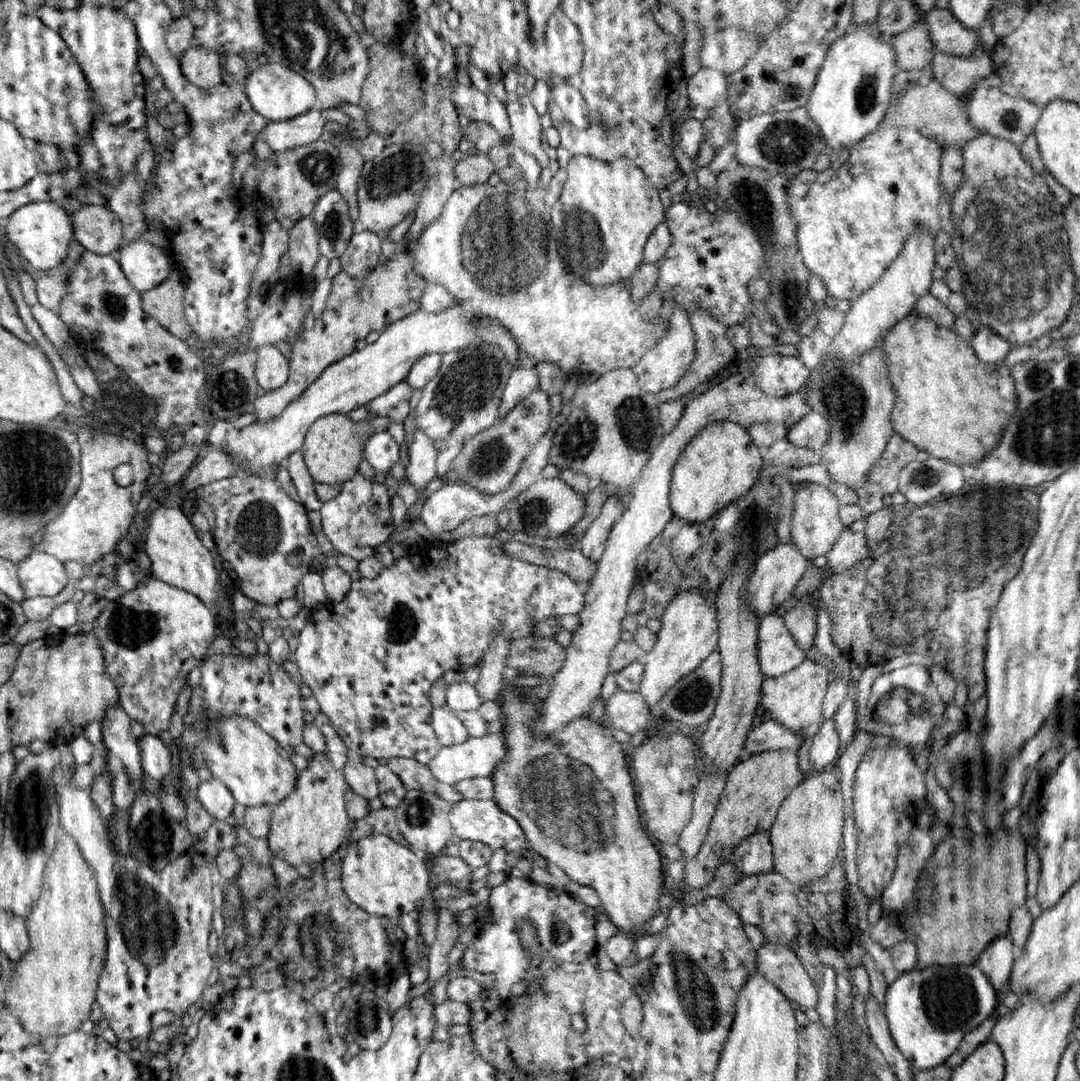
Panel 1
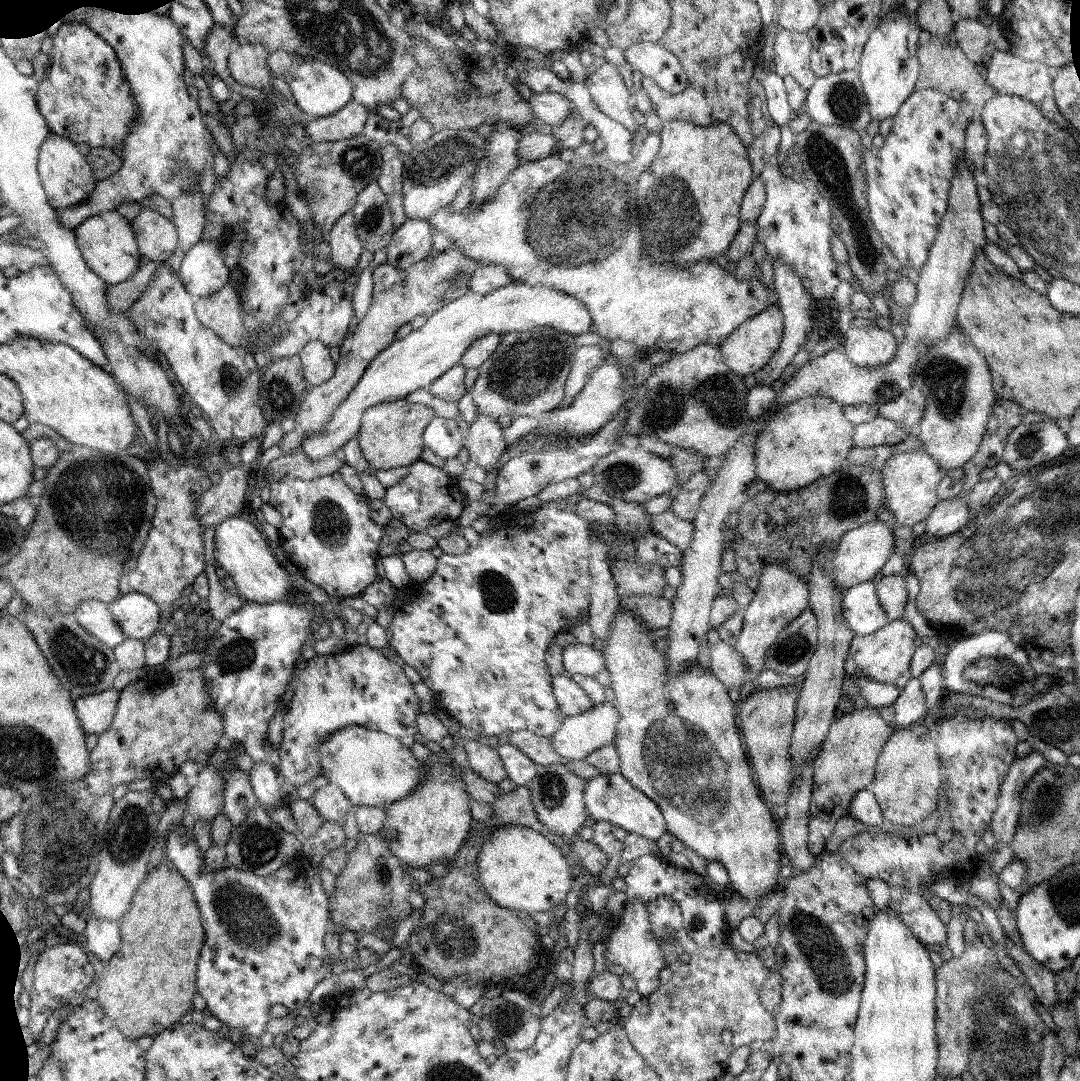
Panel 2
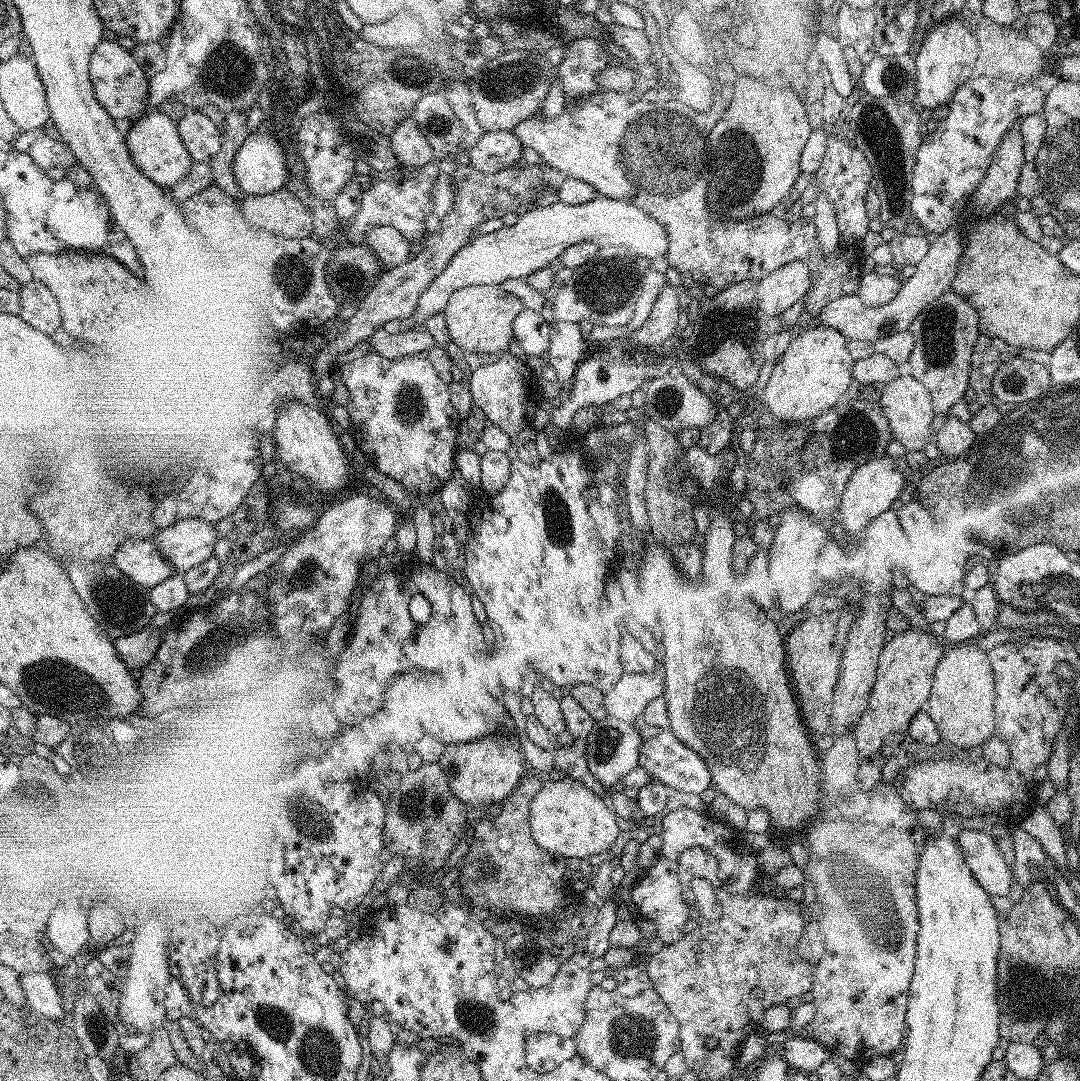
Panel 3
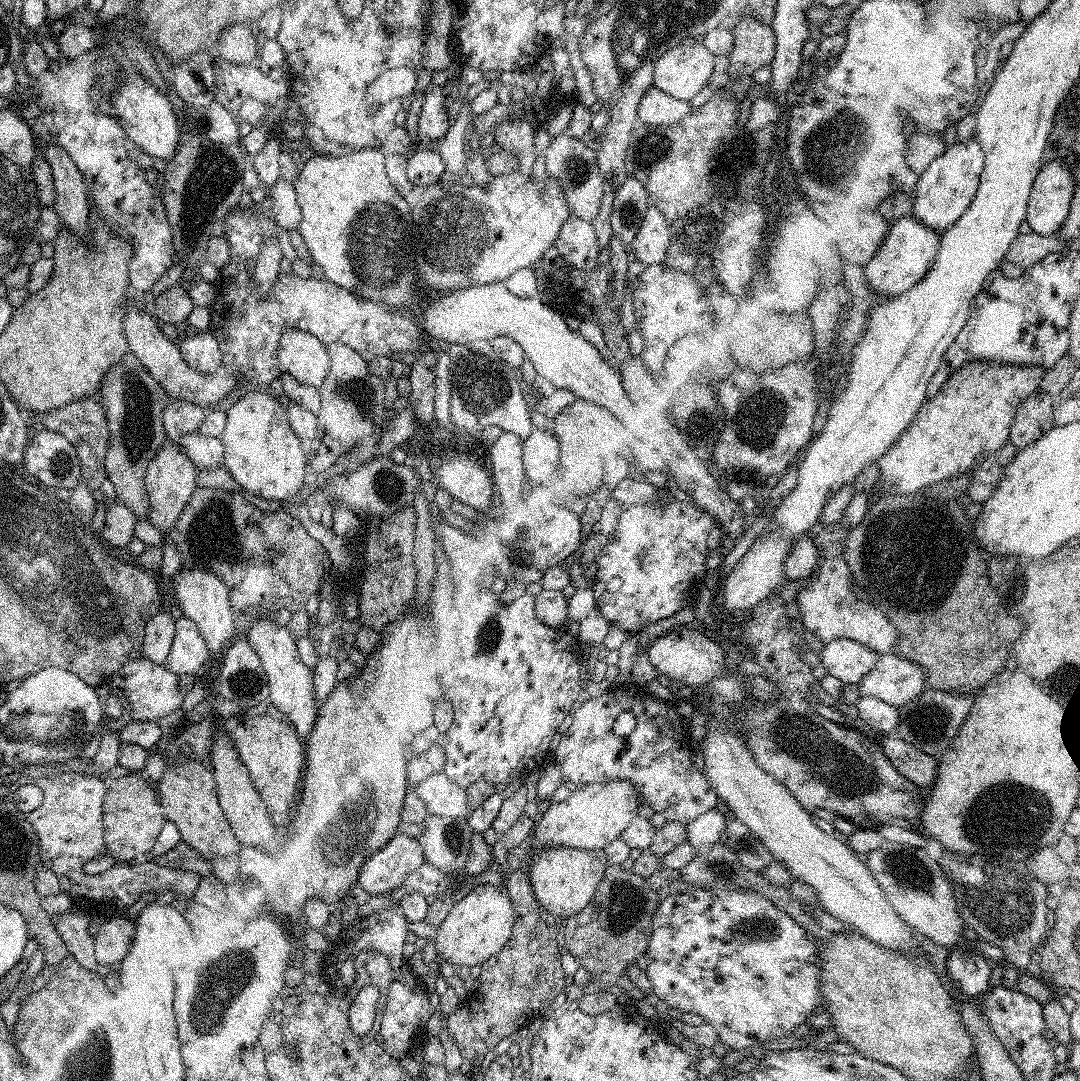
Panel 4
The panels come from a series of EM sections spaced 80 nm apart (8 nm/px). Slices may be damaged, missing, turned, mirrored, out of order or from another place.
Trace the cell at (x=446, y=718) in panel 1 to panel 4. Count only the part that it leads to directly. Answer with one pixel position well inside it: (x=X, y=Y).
(x=433, y=762)

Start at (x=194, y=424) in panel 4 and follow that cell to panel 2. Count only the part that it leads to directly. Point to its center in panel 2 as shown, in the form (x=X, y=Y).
(x=906, y=410)

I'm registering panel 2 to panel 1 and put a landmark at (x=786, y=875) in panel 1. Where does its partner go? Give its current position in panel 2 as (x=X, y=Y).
(x=895, y=824)

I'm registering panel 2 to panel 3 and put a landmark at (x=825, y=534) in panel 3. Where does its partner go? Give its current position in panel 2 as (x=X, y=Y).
(x=804, y=600)

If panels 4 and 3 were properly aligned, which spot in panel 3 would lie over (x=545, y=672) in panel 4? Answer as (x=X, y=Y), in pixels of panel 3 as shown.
(x=502, y=550)

